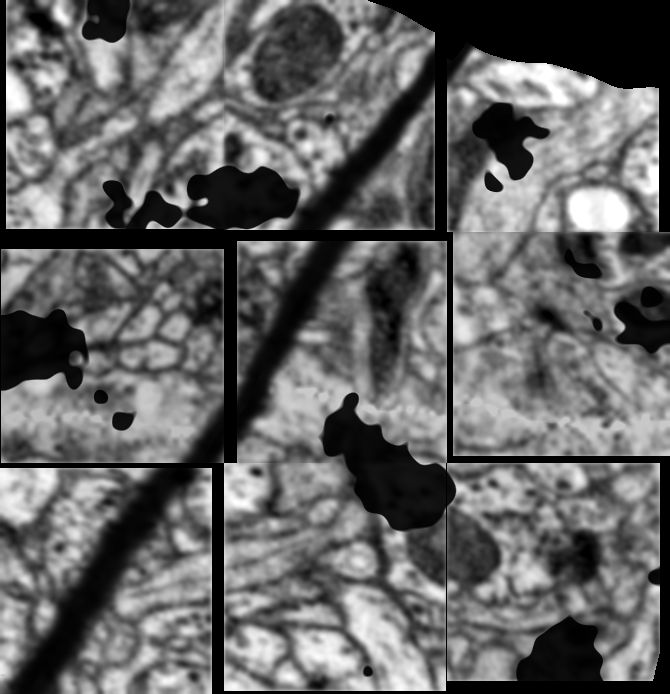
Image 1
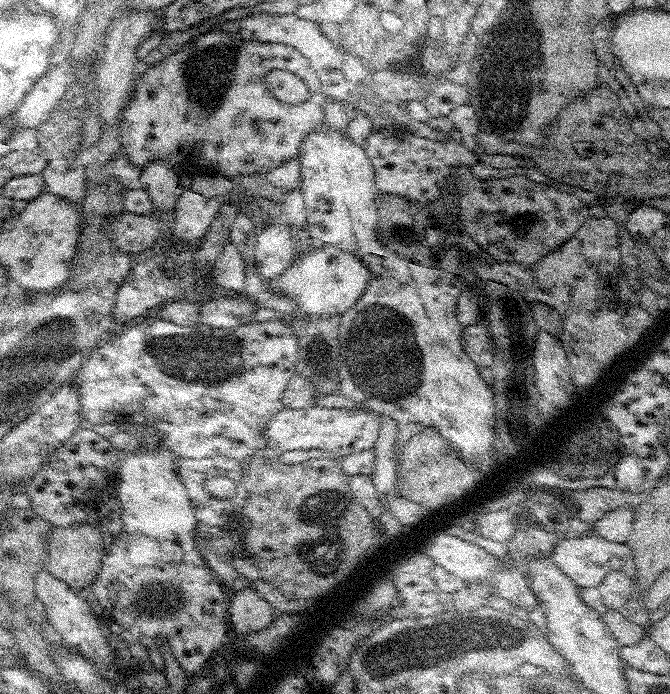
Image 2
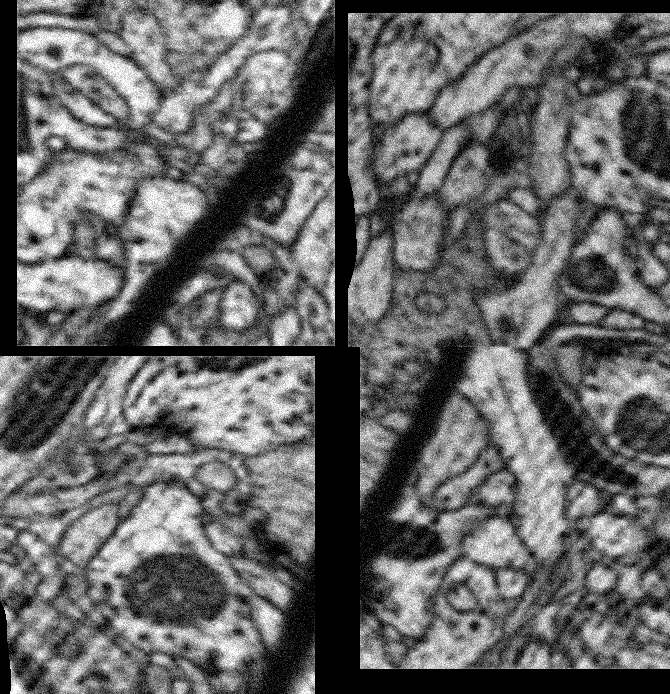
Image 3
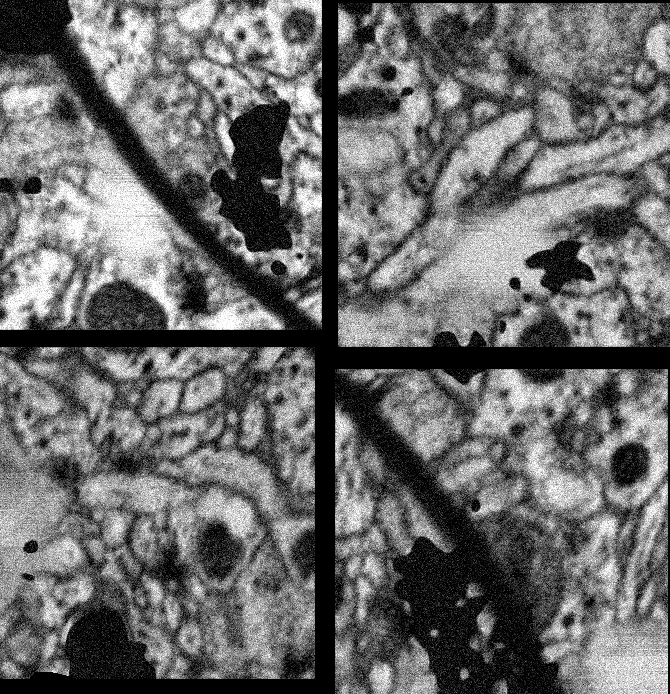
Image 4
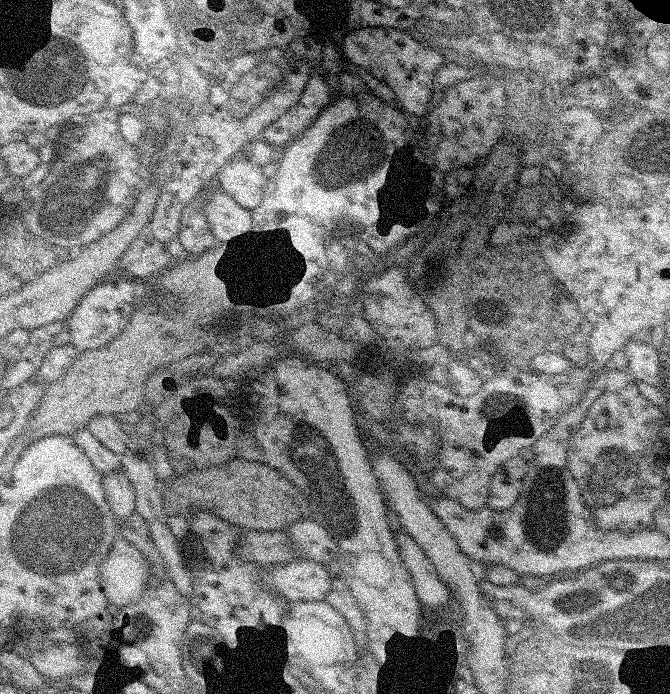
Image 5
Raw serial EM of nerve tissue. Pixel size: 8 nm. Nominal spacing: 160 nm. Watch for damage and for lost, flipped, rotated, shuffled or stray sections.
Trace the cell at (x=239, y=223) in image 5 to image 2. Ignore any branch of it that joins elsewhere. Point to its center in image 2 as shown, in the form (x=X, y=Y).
(x=326, y=282)

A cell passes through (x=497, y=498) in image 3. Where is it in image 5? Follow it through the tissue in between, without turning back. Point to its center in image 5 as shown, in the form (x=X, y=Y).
(x=309, y=540)

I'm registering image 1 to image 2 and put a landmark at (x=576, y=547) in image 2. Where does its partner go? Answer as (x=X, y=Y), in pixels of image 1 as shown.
(x=437, y=653)

